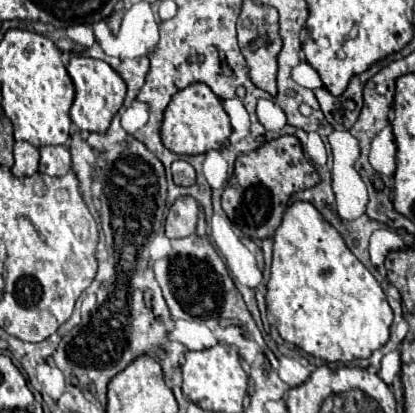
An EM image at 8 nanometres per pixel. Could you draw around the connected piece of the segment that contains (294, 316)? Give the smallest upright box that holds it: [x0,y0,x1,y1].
[265,202,393,362]

